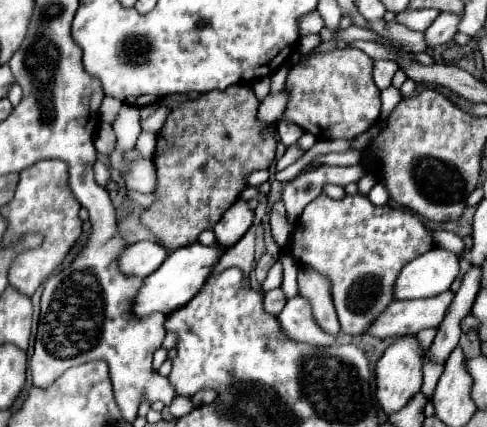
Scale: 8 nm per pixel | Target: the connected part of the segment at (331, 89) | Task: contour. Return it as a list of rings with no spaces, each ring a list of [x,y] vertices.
[[[337,48],[327,54],[307,56],[307,62],[291,68],[287,76],[285,86],[291,90],[291,98],[281,118],[301,126],[305,132],[311,132],[317,140],[357,138],[377,124],[381,116],[379,88],[371,78],[371,70],[373,60],[357,48]]]

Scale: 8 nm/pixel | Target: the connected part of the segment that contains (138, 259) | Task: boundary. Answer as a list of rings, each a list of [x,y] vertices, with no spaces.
[[[141,240],[125,248],[119,256],[119,270],[127,276],[139,276],[147,278],[151,272],[155,272],[163,260],[167,258],[167,250],[161,248],[161,244],[151,240]]]

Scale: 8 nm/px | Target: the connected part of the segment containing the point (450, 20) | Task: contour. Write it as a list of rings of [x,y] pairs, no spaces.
[[[441,12],[435,22],[425,30],[425,40],[429,48],[435,48],[439,44],[445,44],[449,40],[453,40],[453,36],[457,34],[457,26],[461,22],[461,14],[453,14],[453,12]]]

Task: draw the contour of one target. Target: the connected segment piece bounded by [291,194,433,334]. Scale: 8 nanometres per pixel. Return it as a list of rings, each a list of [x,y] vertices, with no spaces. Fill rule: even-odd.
[[[325,194],[317,196],[303,210],[299,224],[295,224],[291,242],[291,254],[297,262],[315,268],[321,276],[327,276],[327,280],[331,280],[331,296],[335,300],[335,310],[345,334],[363,334],[363,330],[377,318],[377,314],[381,314],[387,304],[391,304],[393,284],[399,270],[433,248],[431,232],[421,224],[417,216],[391,204],[375,206],[367,196],[361,194],[345,196],[341,200],[331,200]]]

